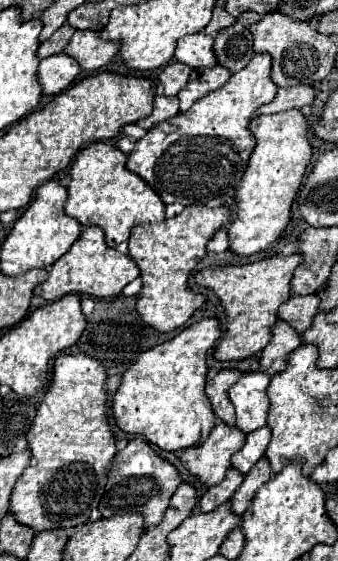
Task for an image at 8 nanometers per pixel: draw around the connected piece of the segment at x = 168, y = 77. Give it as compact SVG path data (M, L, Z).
M174 62L170 66L164 68L164 72L160 74L160 84L162 84L162 92L166 96L176 96L188 82L192 68L180 62Z

